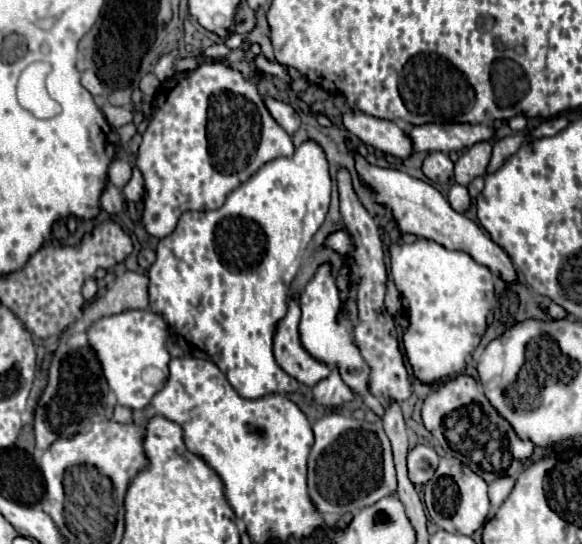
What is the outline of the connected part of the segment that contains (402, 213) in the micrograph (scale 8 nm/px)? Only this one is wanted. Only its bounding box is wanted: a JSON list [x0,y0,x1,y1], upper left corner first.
[356,161,518,283]

